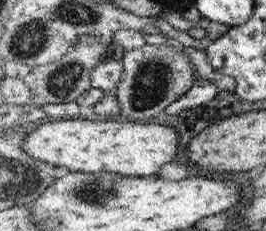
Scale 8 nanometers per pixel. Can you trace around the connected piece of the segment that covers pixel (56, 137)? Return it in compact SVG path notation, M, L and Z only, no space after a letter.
M60 118L38 126L26 136L23 143L25 152L57 167L65 166L73 173L112 172L151 176L165 164L173 162L179 154L179 134L173 126L123 118L116 121Z

